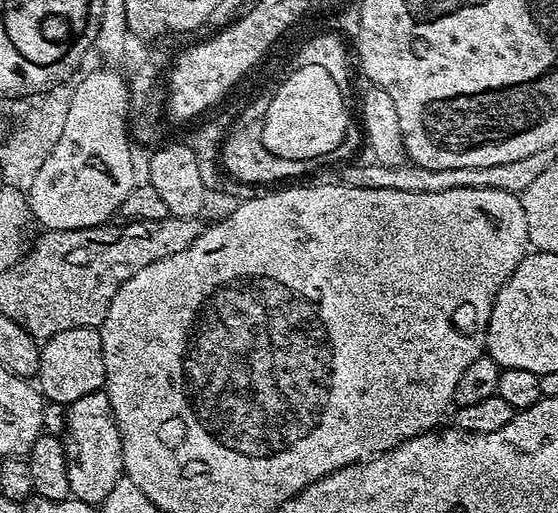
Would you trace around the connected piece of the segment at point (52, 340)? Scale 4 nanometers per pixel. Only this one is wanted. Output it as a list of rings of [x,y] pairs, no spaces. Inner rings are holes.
[[[98,328],[70,329],[48,337],[39,350],[37,388],[48,402],[70,407],[81,395],[98,393],[106,386],[105,355]]]

